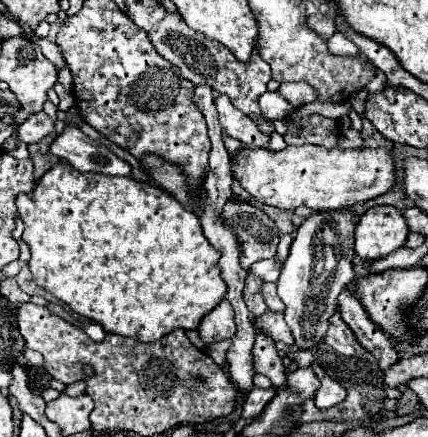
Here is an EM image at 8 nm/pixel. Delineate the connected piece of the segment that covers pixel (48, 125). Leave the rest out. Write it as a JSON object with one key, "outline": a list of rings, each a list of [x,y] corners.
{"outline":[[[38,112],[30,116],[24,124],[20,124],[20,140],[26,144],[40,142],[52,132],[54,132],[54,120],[50,120],[44,112]]]}

